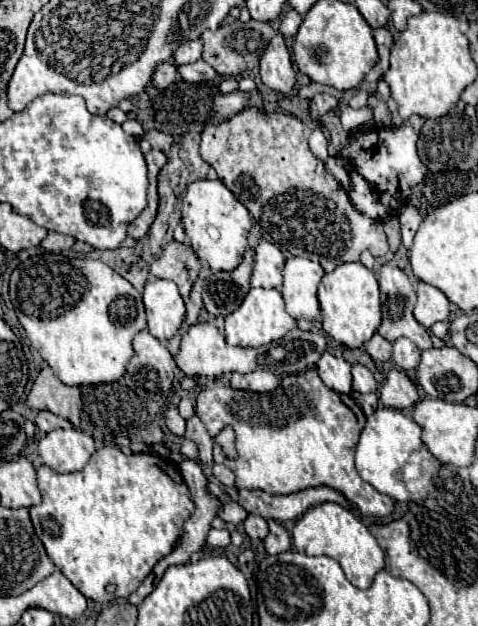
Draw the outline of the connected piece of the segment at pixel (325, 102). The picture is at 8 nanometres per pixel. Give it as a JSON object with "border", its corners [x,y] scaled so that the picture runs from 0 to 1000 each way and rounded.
{"border":[[[661,152],[653,158],[649,181],[661,181],[661,187],[665,187],[665,184],[678,184],[678,181],[703,174],[703,171],[707,171],[707,161],[695,152]]]}

